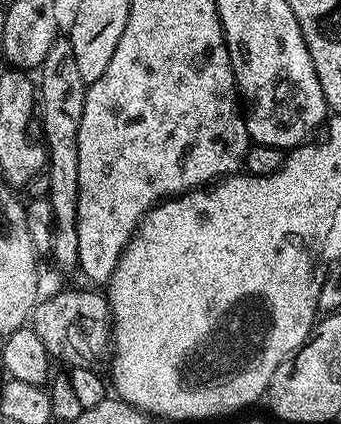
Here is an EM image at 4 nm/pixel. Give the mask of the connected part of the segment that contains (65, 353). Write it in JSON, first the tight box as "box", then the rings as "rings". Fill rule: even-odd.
{"box":[31,291,111,367],"rings":[[[61,291],[50,299],[42,298],[31,316],[31,326],[47,345],[50,356],[62,359],[65,365],[93,367],[111,347],[109,301],[93,291]]]}

